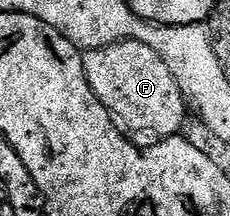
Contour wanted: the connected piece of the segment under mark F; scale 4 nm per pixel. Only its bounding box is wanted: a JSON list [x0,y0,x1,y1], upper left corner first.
[83,42,187,140]

